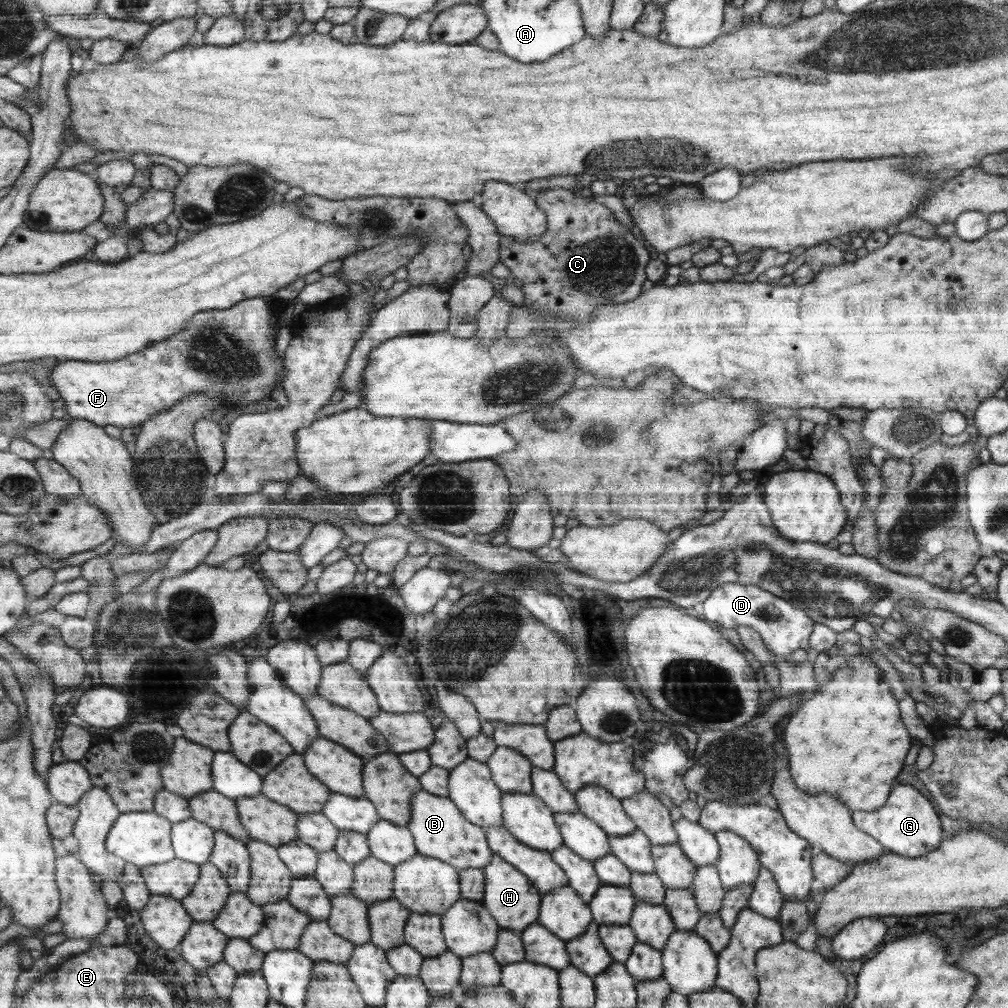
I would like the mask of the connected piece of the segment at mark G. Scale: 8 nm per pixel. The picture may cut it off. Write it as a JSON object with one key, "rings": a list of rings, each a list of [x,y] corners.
{"rings":[[[902,783],[898,788],[894,788],[886,806],[870,812],[852,811],[852,813],[853,823],[862,832],[867,832],[881,841],[886,851],[900,856],[916,858],[916,856],[928,855],[929,852],[936,850],[944,839],[940,818],[932,803],[908,783]]]}

